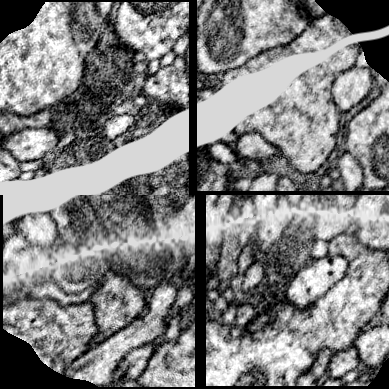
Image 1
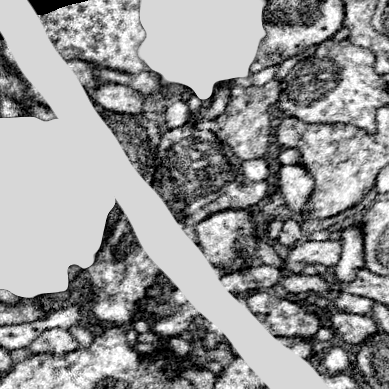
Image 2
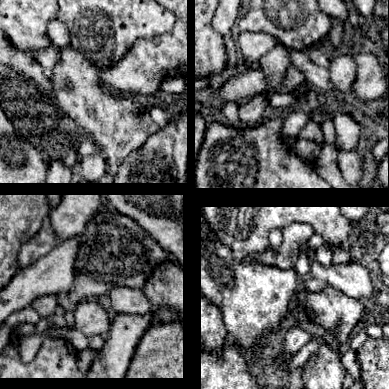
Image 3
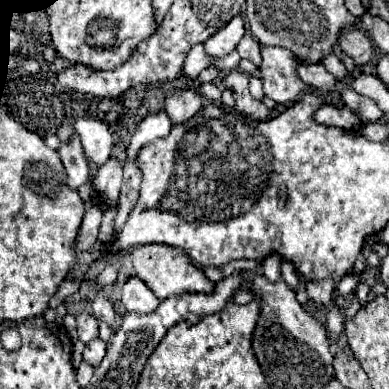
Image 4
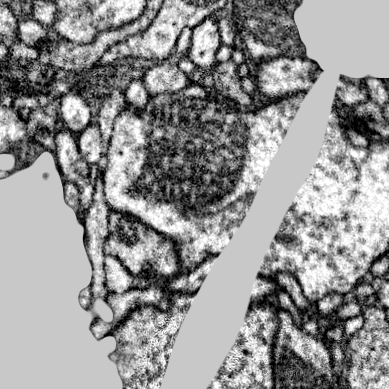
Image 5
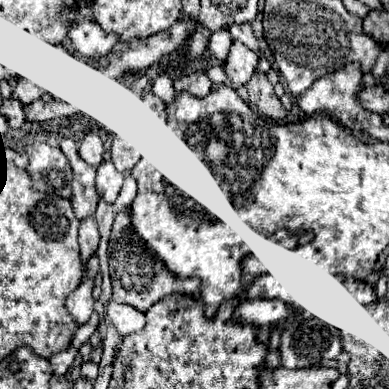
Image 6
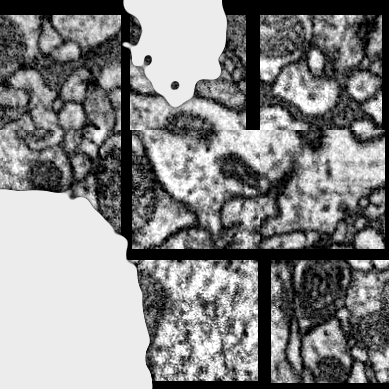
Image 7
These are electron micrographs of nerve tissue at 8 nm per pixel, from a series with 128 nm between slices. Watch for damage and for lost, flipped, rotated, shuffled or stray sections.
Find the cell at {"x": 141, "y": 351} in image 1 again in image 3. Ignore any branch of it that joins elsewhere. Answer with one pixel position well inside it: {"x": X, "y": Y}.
{"x": 295, "y": 339}

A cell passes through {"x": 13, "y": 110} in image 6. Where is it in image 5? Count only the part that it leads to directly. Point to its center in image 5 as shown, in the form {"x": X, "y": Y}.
{"x": 18, "y": 50}

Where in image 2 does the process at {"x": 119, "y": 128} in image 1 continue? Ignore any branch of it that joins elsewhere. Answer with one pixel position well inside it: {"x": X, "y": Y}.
{"x": 177, "y": 115}

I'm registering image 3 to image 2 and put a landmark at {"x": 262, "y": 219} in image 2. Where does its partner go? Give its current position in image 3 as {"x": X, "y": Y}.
{"x": 225, "y": 134}

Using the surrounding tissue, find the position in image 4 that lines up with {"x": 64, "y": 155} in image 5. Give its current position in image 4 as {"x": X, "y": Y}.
{"x": 90, "y": 175}

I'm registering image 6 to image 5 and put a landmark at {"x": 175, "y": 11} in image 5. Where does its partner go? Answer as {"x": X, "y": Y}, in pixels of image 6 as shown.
{"x": 207, "y": 25}

